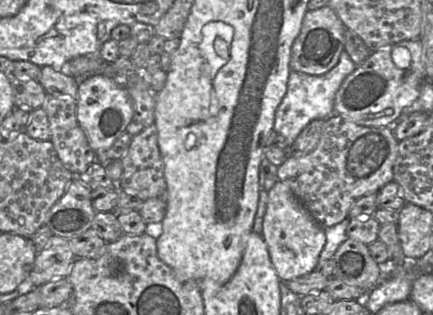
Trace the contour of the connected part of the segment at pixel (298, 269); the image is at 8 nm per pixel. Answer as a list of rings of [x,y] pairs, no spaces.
[[[279,180],[268,192],[262,237],[281,281],[291,281],[316,270],[326,243],[324,227],[314,220],[289,186]]]

